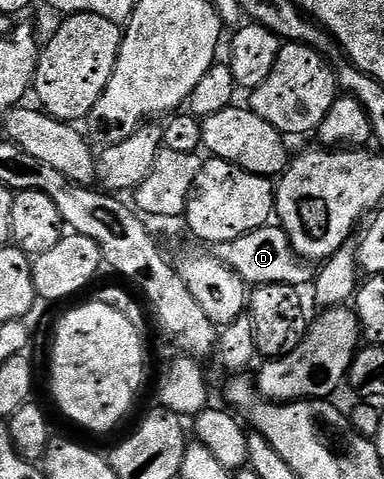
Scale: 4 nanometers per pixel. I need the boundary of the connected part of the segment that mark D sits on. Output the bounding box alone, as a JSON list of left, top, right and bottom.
[211,225,315,289]

